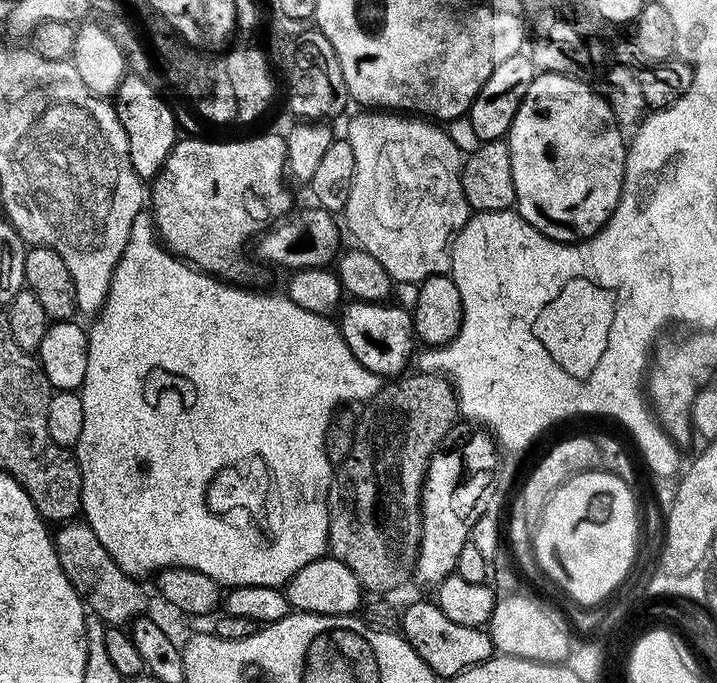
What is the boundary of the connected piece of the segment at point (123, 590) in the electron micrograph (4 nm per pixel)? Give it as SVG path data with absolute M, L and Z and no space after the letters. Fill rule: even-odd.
M67 523L66 530L56 530L53 533L53 544L59 556L60 565L68 573L74 588L81 592L81 599L87 607L102 620L104 624L113 627L121 627L132 618L146 612L147 591L132 578L130 578L119 566L121 564L115 557L102 546L99 539L81 525Z

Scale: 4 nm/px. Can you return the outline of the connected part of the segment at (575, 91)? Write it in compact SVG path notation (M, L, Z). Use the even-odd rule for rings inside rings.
M539 73L530 90L526 90L526 98L522 98L522 106L518 106L518 114L506 137L514 170L515 207L520 217L551 240L587 240L604 227L622 194L626 136L616 123L607 99L597 89L596 93L588 82L574 76Z

